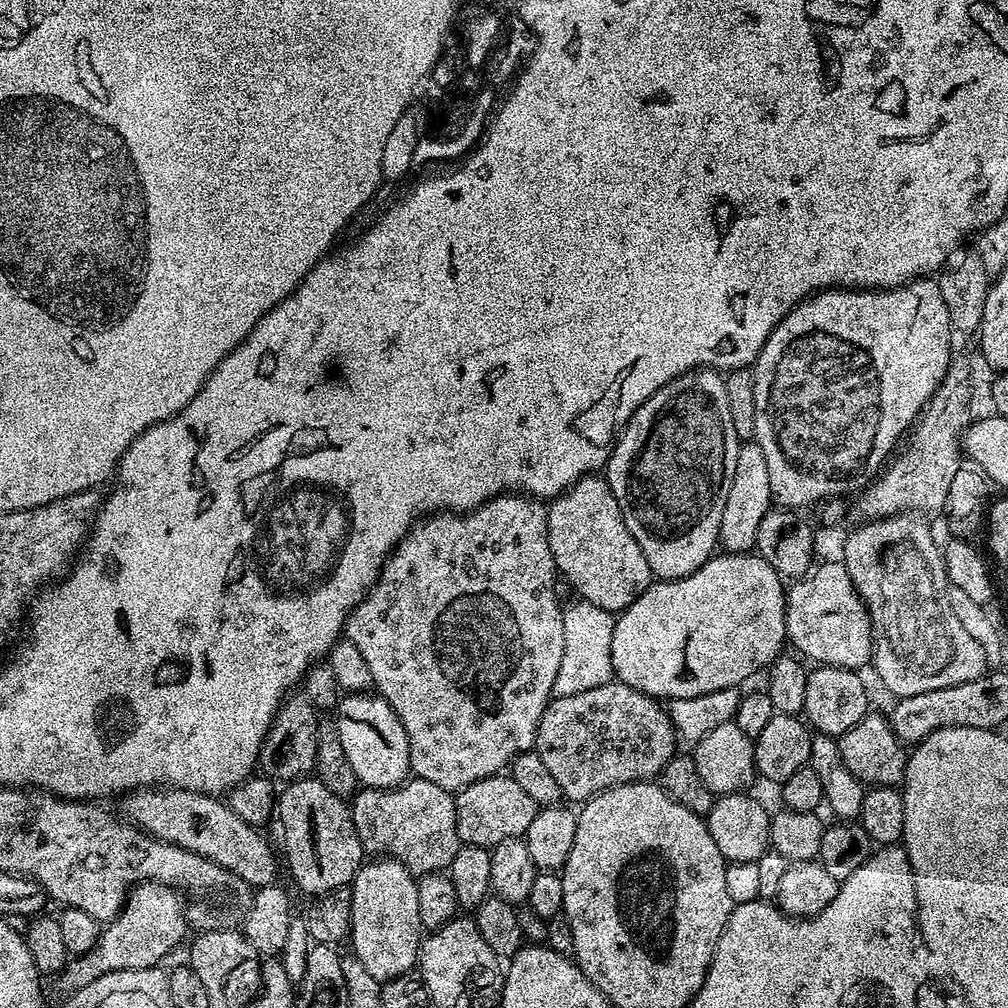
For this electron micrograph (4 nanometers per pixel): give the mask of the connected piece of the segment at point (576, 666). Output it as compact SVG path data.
M580 600L563 609L564 613L564 645L562 646L562 666L558 666L558 678L554 678L553 697L582 694L582 690L594 690L594 686L602 686L613 679L612 659L610 658L610 642L614 638L616 616L602 610L590 602Z

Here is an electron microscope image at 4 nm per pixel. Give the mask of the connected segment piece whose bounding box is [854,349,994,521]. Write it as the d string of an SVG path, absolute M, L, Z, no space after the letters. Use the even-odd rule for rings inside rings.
M959 349L953 353L943 381L917 419L911 433L913 436L908 440L908 448L904 452L902 450L855 499L854 510L859 514L859 519L873 521L903 512L929 514L943 511L950 485L957 477L962 463L964 433L974 420L975 390L982 387L985 389L988 377L993 372L979 351Z

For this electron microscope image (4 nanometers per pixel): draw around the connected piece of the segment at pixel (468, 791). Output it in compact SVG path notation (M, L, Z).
M508 774L482 778L470 786L459 789L454 797L457 810L457 832L460 835L461 845L473 844L489 850L507 840L519 840L527 837L530 822L534 822L538 811L534 798L530 798L530 794L526 794L526 790L522 790L522 786L518 786L518 782L514 782L511 775Z

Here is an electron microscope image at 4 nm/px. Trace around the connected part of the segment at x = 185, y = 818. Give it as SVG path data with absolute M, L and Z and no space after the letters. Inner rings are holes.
M160 786L155 790L137 790L125 800L128 801L124 804L123 815L154 839L185 848L194 854L205 856L207 860L213 860L215 864L221 864L226 870L238 874L238 878L246 881L248 887L253 890L271 888L277 883L276 856L272 853L267 838L263 836L265 833L242 822L242 818L238 818L238 814L234 814L234 810L229 808L223 799L205 796L202 792Z

